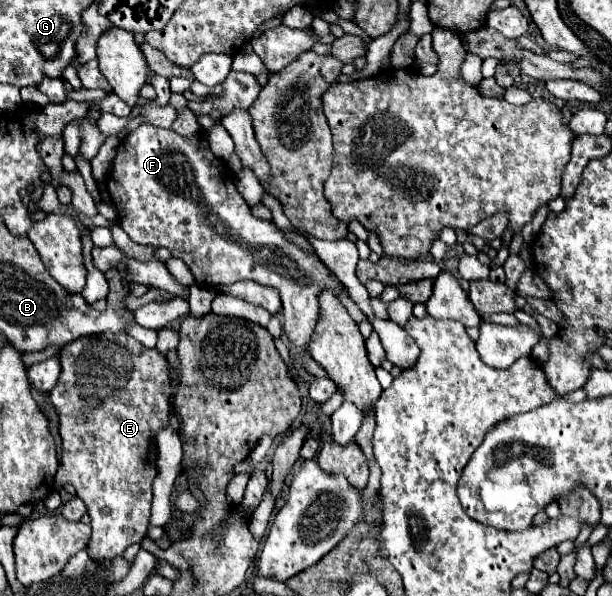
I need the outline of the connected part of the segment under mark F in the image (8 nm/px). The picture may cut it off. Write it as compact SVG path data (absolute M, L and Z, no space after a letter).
M140 125L120 143L108 185L110 199L128 237L138 245L170 249L174 257L182 259L190 267L196 283L230 285L234 281L248 279L278 289L282 299L282 329L296 347L308 347L310 343L314 327L320 319L318 297L324 291L332 291L336 297L340 297L344 291L344 285L314 253L308 253L296 243L288 241L272 221L256 219L250 213L250 207L232 181L230 169L224 161L214 157L204 133L184 137L172 129Z

